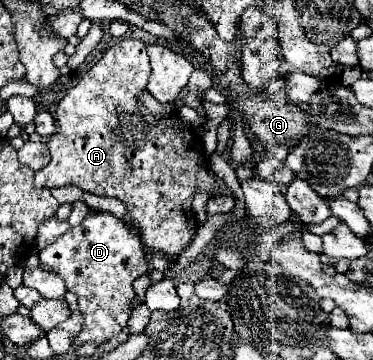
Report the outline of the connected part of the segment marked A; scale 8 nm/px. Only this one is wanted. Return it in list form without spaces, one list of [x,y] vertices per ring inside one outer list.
[[[125,38],[109,48],[109,52],[79,80],[77,86],[67,90],[65,98],[57,104],[57,132],[47,138],[51,159],[46,167],[35,173],[34,182],[37,187],[48,189],[75,184],[89,194],[123,200],[127,204],[129,216],[135,222],[135,228],[139,230],[145,252],[165,252],[167,256],[179,256],[191,244],[197,232],[197,218],[191,208],[193,194],[197,188],[211,192],[215,178],[207,168],[199,134],[179,116],[151,116],[151,112],[147,112],[137,100],[137,94],[147,86],[149,74],[149,56],[141,40]]]

